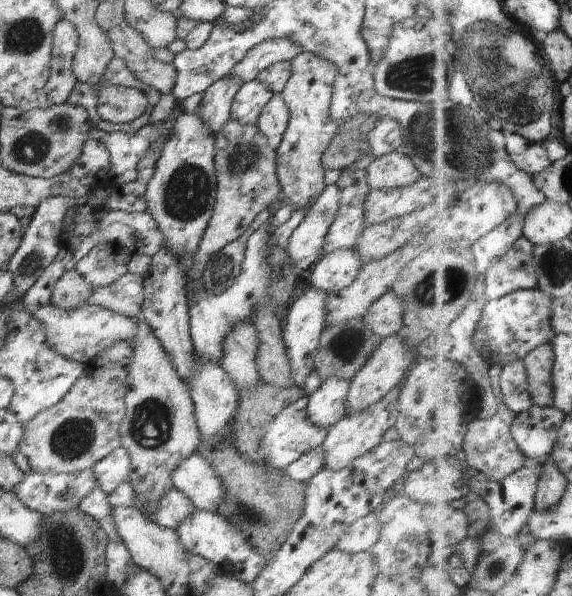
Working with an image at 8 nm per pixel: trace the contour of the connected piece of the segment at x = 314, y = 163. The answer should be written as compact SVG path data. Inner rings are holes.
M301 53L290 60L291 76L280 92L289 110L287 130L283 133L277 153L277 178L281 183L283 202L296 210L311 206L316 196L326 187L325 170L321 159L333 136L339 130L338 121L329 116L333 82L337 76L337 66L317 54Z

